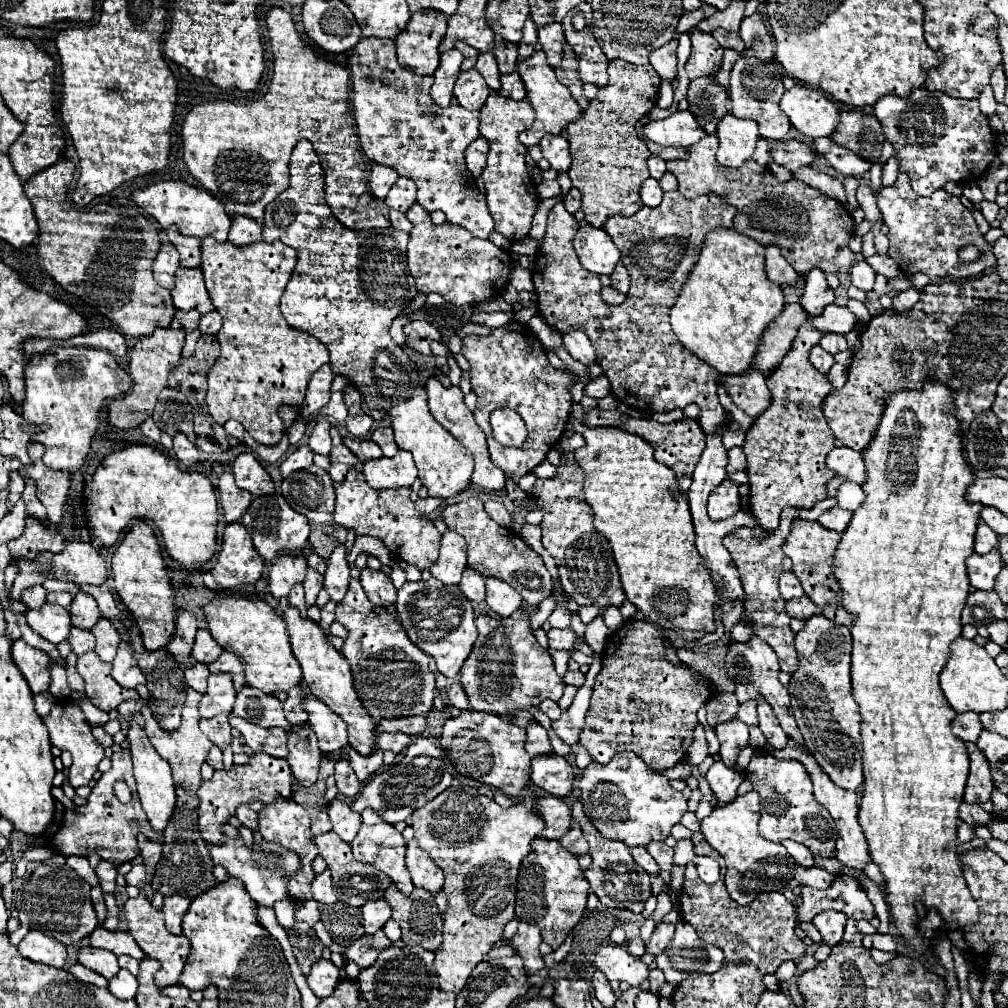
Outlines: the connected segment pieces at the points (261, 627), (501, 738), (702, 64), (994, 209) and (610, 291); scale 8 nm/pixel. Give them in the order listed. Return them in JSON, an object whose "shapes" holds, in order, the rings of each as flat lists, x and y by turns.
{"shapes":[[[222,596,204,606,204,616,214,640,224,650,234,652,236,656,242,658,248,686,274,696,278,692,288,692,290,688,302,682,302,670,292,654,286,624,282,616,264,600,256,596,252,598]],[[466,710,456,718,448,718,440,736,440,748,444,748,458,774,500,788,512,798,520,796,520,792,530,784,530,756,524,750,524,742,526,730,520,726,510,724,500,716,474,710]],[[692,30,690,38,692,38,692,54,686,62,688,78,716,76,718,70,722,68,724,48,714,40,712,34]],[[980,202,980,212,984,214,984,218,988,220,988,222,994,222,996,220,996,216,998,216,998,204,996,202]],[[608,286,608,288,602,288,602,292,600,292,600,294,602,294,602,300,604,300,606,304,622,304,622,302,624,302,624,298,626,298,624,294,616,292,616,290,614,290,614,288,610,288,610,286]]]}

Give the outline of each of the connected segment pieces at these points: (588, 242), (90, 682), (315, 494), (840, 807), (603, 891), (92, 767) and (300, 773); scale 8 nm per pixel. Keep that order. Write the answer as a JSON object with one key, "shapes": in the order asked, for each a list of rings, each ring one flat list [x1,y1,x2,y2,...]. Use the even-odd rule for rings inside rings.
{"shapes":[[[590,224,576,232,574,250,580,264,594,274,612,274,620,260,620,250,614,246,612,238,602,228]],[[94,650,78,656,76,670,84,678,86,696,92,700,92,704,96,708,100,708,104,712,114,710,124,700,138,700,140,698,136,690,120,688,116,684,116,680,112,680,110,664,102,662]],[[310,466,306,470,298,470,292,476,282,480,282,496,288,500,288,506,300,514,304,514,308,518,308,524,312,528,310,532,310,544,312,550,322,556,328,558,330,552,334,552,340,544,346,542,346,528,340,528,334,520,332,520,332,508,334,508,334,486,332,480,328,476,326,470,318,468,318,466]],[[788,740,788,746,786,746,784,750,774,750,772,756,784,758,784,760,786,760,786,758,794,758,794,760,798,760,798,762,802,762,802,764,806,766,806,770,808,770,808,774,810,774,810,778,812,778,812,782,814,782,814,796,816,796,816,800,830,812,830,816,834,818,836,828,838,828,836,860,842,864,840,874,852,876,852,878,858,880,858,884,862,886,862,878,860,878,860,876,864,874,864,868,866,868,866,864,870,864,872,858,868,856,868,844,866,844,866,838,864,838,862,828,860,828,860,824,858,824,858,802,856,802,858,798,856,798,856,794,838,788,838,786,828,778,828,774,818,766,818,762,814,760,814,756,810,756,810,754,806,754,802,748,798,748,798,746,794,744,794,740]],[[576,802,572,806,572,818,580,824,580,828,584,832,584,838,590,844,592,864,584,872,584,878,590,882,592,892,608,908,626,908,626,910,630,910,634,914,640,914,644,904,646,904,646,900,648,900,648,896,650,896,650,876,644,872,642,866,638,866,634,862,634,858,630,856,628,848,620,840,606,840,606,838,602,838,602,834,586,818,580,802]],[[58,700,56,706,42,718,46,728,48,728,48,734,50,743,60,750,68,750,72,754,72,766,70,766,70,772,68,772,68,780,74,788,78,786,84,786,92,780,94,772,98,770,98,764,100,760,104,758,104,748,94,740,92,736,92,726,88,724,88,720,84,718,82,710,76,706,76,704,70,704,72,700]],[[300,726,288,734,288,756,292,774,302,786,312,786,318,780,318,768,322,752,318,748,316,734,308,726]]]}

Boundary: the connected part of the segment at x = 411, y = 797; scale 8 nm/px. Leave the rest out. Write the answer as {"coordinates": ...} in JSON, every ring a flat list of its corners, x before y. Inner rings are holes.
{"coordinates":[[394,764,386,772,374,776,360,792,358,798,350,802,350,808,354,812,362,812,364,808,372,808,382,820,388,824,396,824,400,820,408,820,412,812,420,806,424,806,428,800,436,798,440,792,444,792,452,784,452,774,444,768,414,768,412,764]]}

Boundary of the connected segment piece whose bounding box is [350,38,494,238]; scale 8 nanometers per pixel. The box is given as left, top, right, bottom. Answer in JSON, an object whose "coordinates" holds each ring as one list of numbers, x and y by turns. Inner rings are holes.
{"coordinates":[[362,38,350,56,350,72,352,72,352,102,354,102,354,118,358,128,358,140,362,152,376,164,390,166,398,172,398,176,406,176,414,180,418,188,418,202,428,212,442,210,450,224,466,228,476,238,488,238,494,230,494,220,486,206,486,196,476,188,476,180,466,168,464,152,472,140,480,136,478,132,478,112,464,110,456,100,448,108,440,108,430,98,432,76,418,76,408,68,402,68,396,60,394,40,380,38]]}

